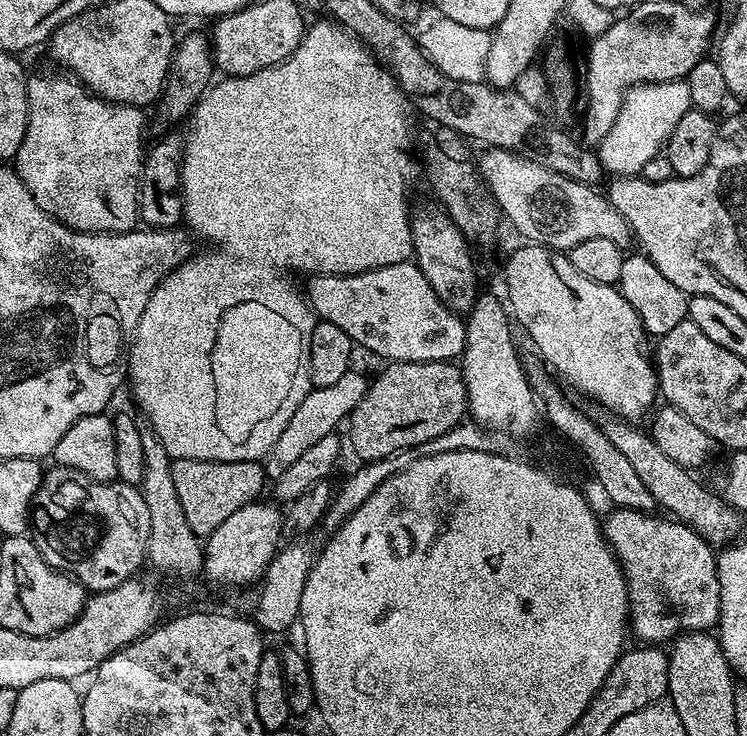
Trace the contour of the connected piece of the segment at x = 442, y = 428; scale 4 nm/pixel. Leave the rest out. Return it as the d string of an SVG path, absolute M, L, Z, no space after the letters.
M388 362L375 377L371 377L362 402L354 406L346 421L348 440L356 451L357 461L369 462L390 458L402 450L423 446L434 438L446 434L465 419L468 411L468 395L464 385L464 373L452 362Z

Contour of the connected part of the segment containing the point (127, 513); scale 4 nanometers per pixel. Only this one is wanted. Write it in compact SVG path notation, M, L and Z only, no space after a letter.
M52 466L52 469L49 467L45 471L44 480L32 499L32 506L30 538L35 542L36 549L51 568L72 576L89 593L105 592L122 586L122 582L133 579L139 573L136 571L140 563L145 563L150 538L150 513L146 510L146 502L137 485L119 482L97 484L86 474Z

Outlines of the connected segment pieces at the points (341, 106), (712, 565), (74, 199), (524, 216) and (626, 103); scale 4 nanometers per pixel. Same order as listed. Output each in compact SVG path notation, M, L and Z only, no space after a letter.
M325 19L317 24L309 23L298 50L294 50L294 54L290 54L290 58L286 58L278 66L270 66L266 70L245 76L229 76L220 78L220 81L217 79L200 97L187 121L188 136L183 137L184 154L180 158L180 196L184 200L182 220L197 237L205 236L210 243L216 245L205 252L197 251L158 285L142 314L142 322L138 322L138 330L132 337L130 351L127 353L128 360L126 356L126 376L130 384L132 380L132 392L148 419L145 420L147 427L156 433L173 460L263 461L274 442L278 442L278 434L286 430L286 422L290 422L294 410L298 410L298 402L302 402L302 398L306 398L306 394L312 391L310 334L314 313L308 307L305 297L296 293L291 278L287 276L288 268L292 272L304 272L303 274L353 276L387 264L401 264L412 256L408 179L415 172L417 175L418 164L414 159L414 152L411 152L409 105L396 84L396 79L376 59L372 49L347 28L331 19Z
M616 508L613 513L613 516L603 517L602 531L608 547L618 554L624 570L624 580L628 584L631 635L636 635L640 639L637 641L645 645L656 646L659 640L671 641L681 630L703 632L715 629L720 622L720 587L716 573L717 553L713 546L691 526L675 518L640 512L636 508Z
M60 74L64 76L35 76L28 77L28 125L26 126L26 138L22 138L22 146L18 146L18 154L14 161L16 172L22 178L22 182L26 186L26 190L30 190L30 194L34 198L34 202L38 202L38 206L42 206L42 210L46 210L46 214L50 214L55 220L61 222L68 228L74 228L77 232L99 232L101 234L115 234L118 232L130 232L137 227L140 211L138 210L138 194L140 193L140 170L144 166L144 158L146 155L146 143L144 144L144 115L145 109L135 108L129 104L115 104L109 100L104 100L100 96L95 96L93 92L89 92L79 80L68 74Z
M491 146L483 151L478 159L478 171L484 187L496 199L501 217L507 223L509 220L527 243L541 244L565 254L578 246L578 242L586 242L586 238L607 238L623 249L633 243L630 226L614 210L603 191L590 184L574 182L574 178L558 174L519 152Z
M685 79L637 84L628 89L616 113L614 125L596 150L605 171L615 177L639 175L642 166L663 151L674 126L691 108L690 92Z

